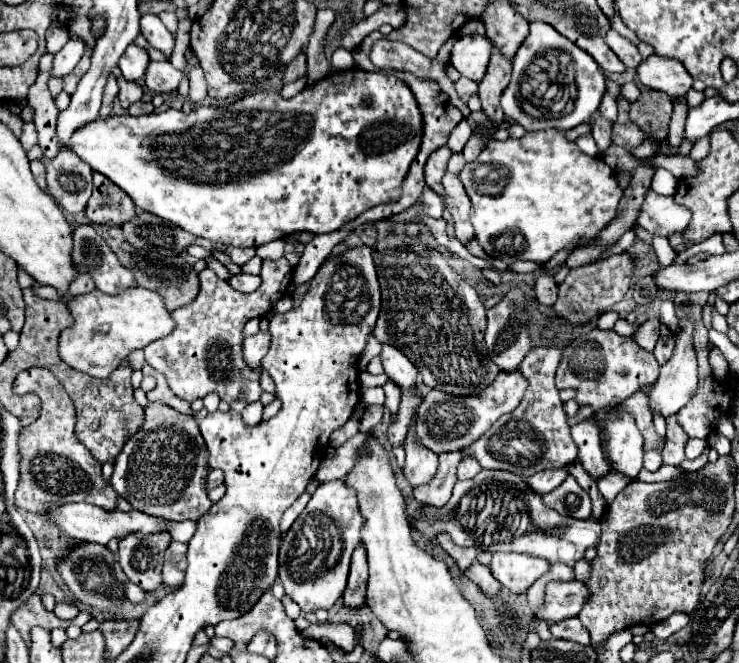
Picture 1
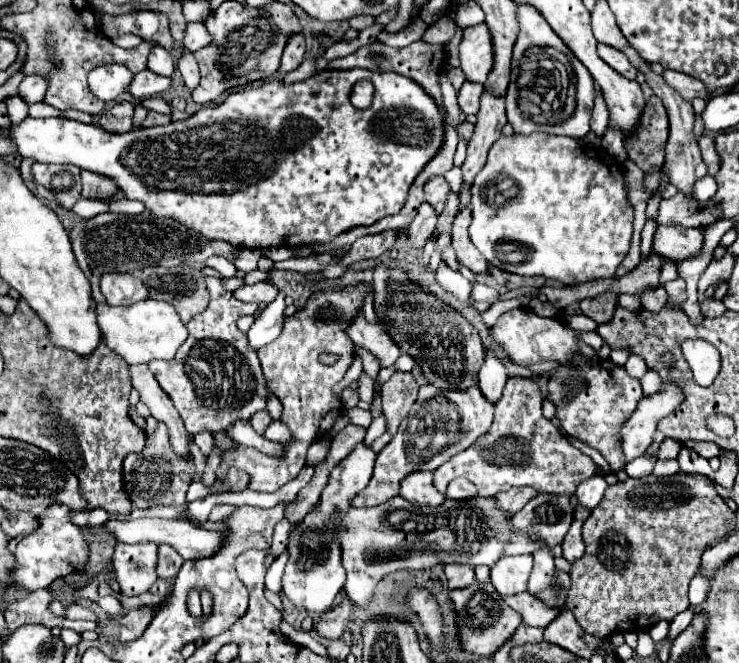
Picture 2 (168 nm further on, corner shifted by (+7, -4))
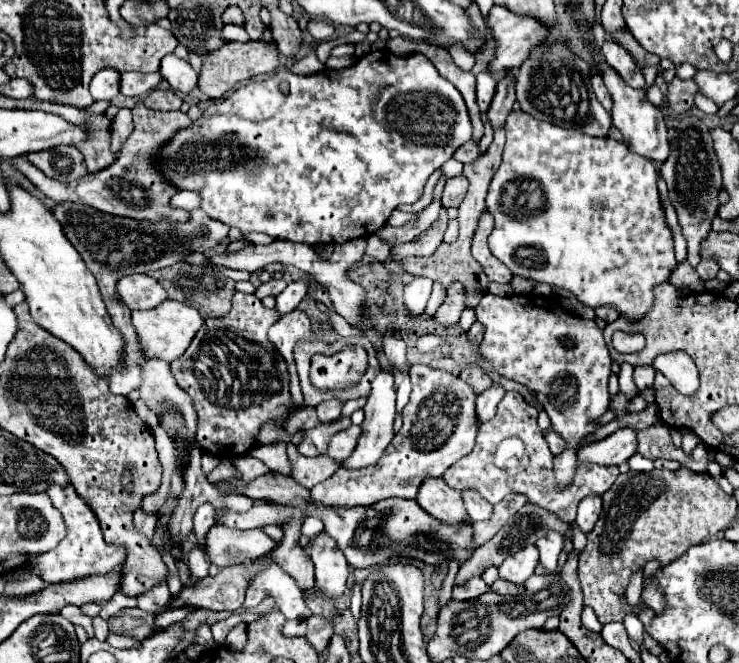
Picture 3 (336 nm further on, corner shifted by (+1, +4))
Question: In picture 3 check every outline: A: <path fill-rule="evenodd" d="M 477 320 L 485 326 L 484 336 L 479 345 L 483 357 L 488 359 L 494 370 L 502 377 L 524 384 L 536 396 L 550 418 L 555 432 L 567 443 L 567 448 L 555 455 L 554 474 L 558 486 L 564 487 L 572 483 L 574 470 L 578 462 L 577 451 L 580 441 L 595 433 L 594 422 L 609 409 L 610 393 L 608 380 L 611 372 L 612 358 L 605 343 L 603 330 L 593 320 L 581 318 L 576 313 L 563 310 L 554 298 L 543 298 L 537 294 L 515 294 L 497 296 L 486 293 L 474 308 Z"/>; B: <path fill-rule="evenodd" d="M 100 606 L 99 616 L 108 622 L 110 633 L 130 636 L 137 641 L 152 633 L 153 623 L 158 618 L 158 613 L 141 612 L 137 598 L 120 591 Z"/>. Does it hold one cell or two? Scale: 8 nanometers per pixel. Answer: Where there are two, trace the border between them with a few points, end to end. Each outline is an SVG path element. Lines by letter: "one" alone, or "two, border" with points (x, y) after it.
A: one
B: two, border (136, 607), (125, 607), (107, 621)

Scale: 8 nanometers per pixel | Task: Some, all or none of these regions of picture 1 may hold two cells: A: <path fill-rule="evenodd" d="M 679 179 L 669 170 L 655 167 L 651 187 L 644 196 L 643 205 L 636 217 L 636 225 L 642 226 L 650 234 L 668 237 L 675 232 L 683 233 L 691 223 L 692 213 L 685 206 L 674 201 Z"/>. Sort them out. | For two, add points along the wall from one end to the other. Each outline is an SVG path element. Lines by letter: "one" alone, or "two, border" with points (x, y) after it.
A: two, border (651, 186), (658, 193), (672, 196)

